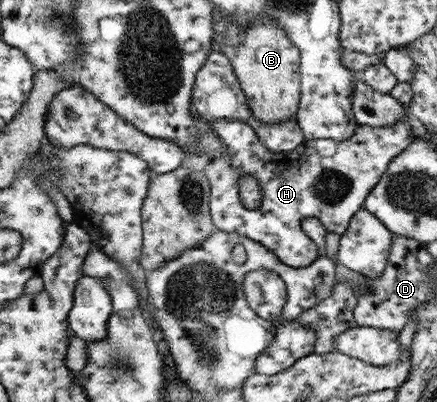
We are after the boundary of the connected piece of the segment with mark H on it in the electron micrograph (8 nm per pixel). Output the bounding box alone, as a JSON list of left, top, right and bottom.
[207,116,415,268]

